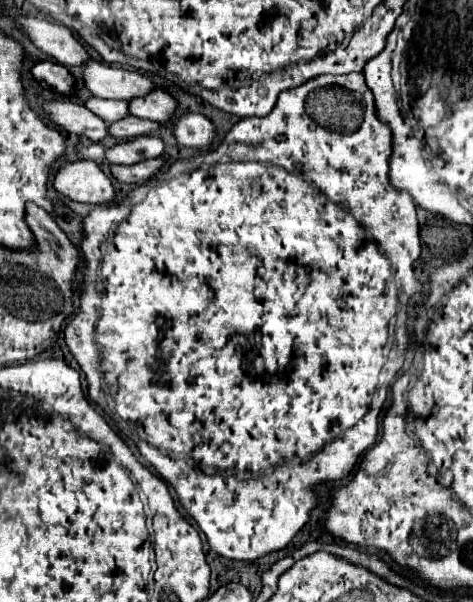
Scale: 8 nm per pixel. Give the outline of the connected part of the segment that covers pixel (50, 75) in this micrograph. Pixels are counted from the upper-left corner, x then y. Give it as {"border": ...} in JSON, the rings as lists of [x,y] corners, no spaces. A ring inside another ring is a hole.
{"border":[[[36,62],[30,72],[48,90],[54,90],[58,94],[70,94],[74,90],[74,78],[64,66],[56,62]]]}

